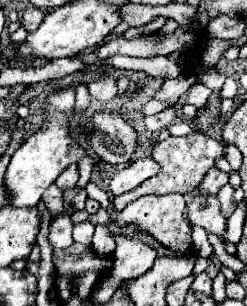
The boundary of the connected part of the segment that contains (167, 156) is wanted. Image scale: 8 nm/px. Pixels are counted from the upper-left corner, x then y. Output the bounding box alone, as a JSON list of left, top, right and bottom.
[113,133,225,211]

